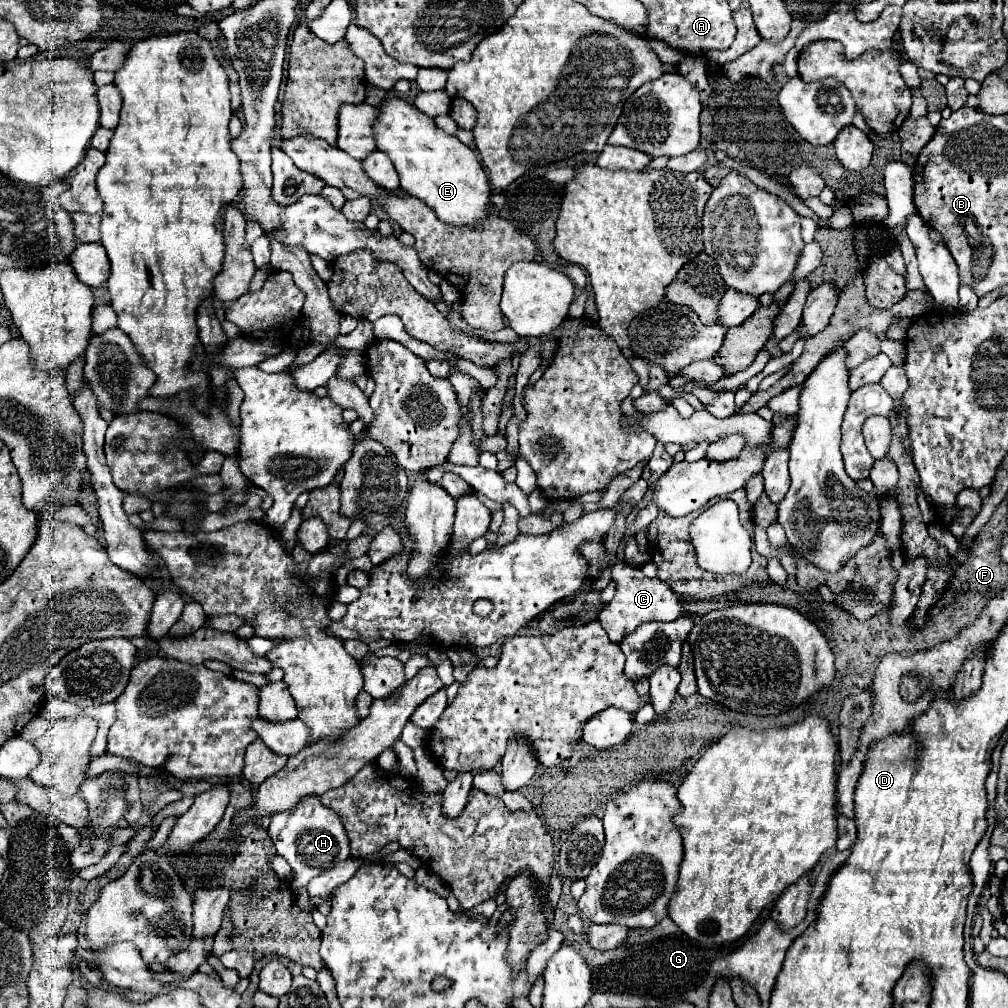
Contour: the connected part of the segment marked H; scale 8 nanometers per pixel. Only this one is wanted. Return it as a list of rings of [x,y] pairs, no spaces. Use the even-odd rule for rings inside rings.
[[[305,796],[303,800],[299,800],[295,808],[287,812],[277,812],[275,816],[271,816],[271,824],[267,832],[273,844],[277,846],[279,856],[283,856],[293,868],[293,874],[295,874],[293,892],[297,892],[301,886],[307,886],[311,878],[333,868],[337,862],[349,858],[347,832],[343,830],[343,824],[339,824],[339,816],[333,810],[325,808],[319,796]]]

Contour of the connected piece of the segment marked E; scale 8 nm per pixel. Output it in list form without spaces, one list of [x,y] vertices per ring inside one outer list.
[[[389,98],[381,104],[379,120],[375,122],[377,146],[385,152],[401,178],[401,188],[429,204],[437,218],[451,226],[479,228],[491,216],[491,186],[475,152],[455,136],[439,130],[427,114],[399,98]]]

